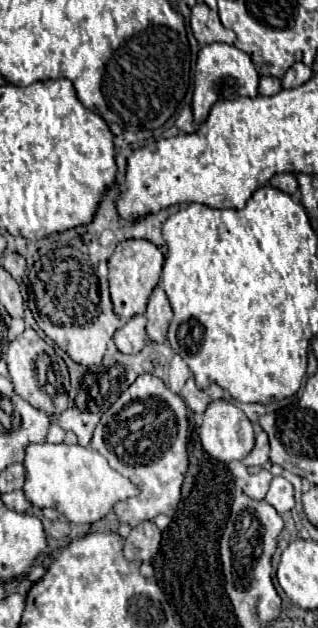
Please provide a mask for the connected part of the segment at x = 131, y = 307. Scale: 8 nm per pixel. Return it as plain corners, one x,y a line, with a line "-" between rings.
133,238
133,240
123,240
117,244
113,256
108,261
108,283
115,314
123,322
133,318
135,314
145,314
147,300
159,282
161,266
163,266
163,254
153,242
143,238
139,240

